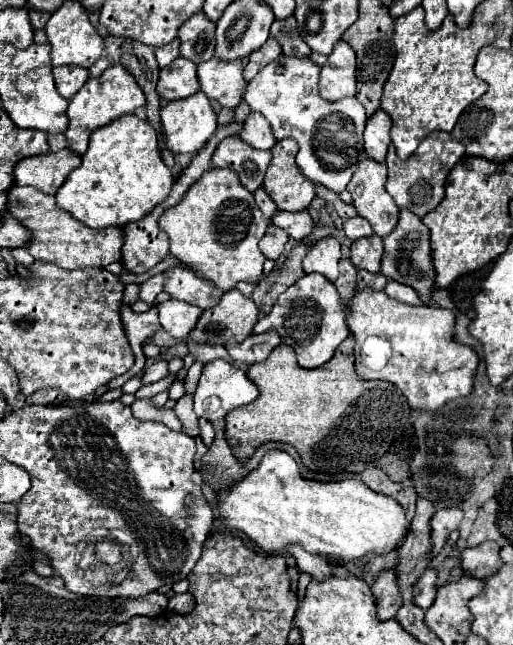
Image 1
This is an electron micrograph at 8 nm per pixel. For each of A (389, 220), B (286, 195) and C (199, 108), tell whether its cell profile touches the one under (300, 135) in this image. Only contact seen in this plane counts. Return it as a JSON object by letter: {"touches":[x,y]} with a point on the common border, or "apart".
{"A":{"touches":[354,172]},"B":{"touches":[295,157]},"C":"apart"}

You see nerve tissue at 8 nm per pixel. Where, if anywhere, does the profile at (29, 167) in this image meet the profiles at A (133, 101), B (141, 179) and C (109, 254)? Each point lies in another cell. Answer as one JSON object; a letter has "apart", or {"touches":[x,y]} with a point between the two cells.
{"A":{"touches":[73,151]},"B":{"touches":[67,176]},"C":{"touches":[34,187]}}

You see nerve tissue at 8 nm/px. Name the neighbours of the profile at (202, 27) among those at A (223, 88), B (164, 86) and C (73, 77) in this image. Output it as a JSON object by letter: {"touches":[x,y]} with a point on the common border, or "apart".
{"A":{"touches":[205,61]},"B":{"touches":[189,59]},"C":"apart"}

